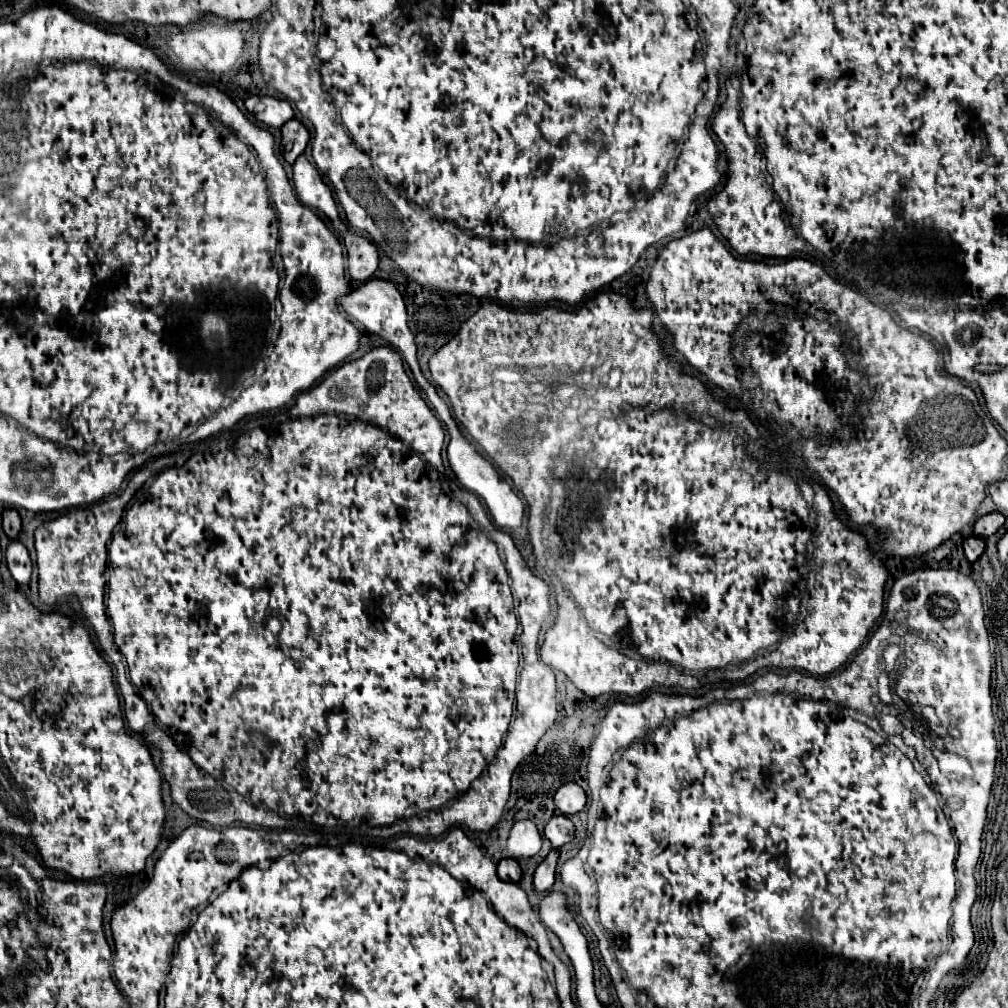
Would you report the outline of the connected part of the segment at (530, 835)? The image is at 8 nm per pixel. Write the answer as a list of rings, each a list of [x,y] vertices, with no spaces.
[[[531,820],[515,822],[507,840],[507,848],[513,858],[531,858],[541,850],[541,834]]]

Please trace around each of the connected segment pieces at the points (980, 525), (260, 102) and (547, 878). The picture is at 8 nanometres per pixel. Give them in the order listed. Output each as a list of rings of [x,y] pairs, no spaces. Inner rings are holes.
[[[997,510],[989,512],[989,514],[981,516],[981,518],[977,518],[977,522],[973,526],[973,534],[981,536],[981,538],[989,538],[991,534],[997,532],[999,526],[1003,526],[1003,522],[1005,522],[1005,516],[1001,512],[997,512]]]
[[[249,96],[245,100],[245,108],[259,122],[263,122],[271,128],[281,128],[287,120],[291,120],[295,116],[293,108],[287,100],[279,100],[273,96]]]
[[[551,850],[551,852],[545,856],[545,860],[537,866],[537,870],[535,870],[535,880],[533,880],[537,892],[547,892],[547,890],[551,890],[553,880],[555,880],[557,858],[559,858],[559,850]]]

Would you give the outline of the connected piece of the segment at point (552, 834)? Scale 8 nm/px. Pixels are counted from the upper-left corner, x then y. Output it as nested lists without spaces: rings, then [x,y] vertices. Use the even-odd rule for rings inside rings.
[[[559,814],[547,822],[545,836],[551,840],[553,848],[561,848],[563,844],[569,844],[575,838],[575,826],[567,816]]]

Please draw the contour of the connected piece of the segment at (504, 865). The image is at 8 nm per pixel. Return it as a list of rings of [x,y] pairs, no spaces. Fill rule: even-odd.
[[[505,858],[497,864],[497,874],[505,882],[519,882],[521,880],[521,868],[519,868],[517,860],[511,860],[511,858]]]

